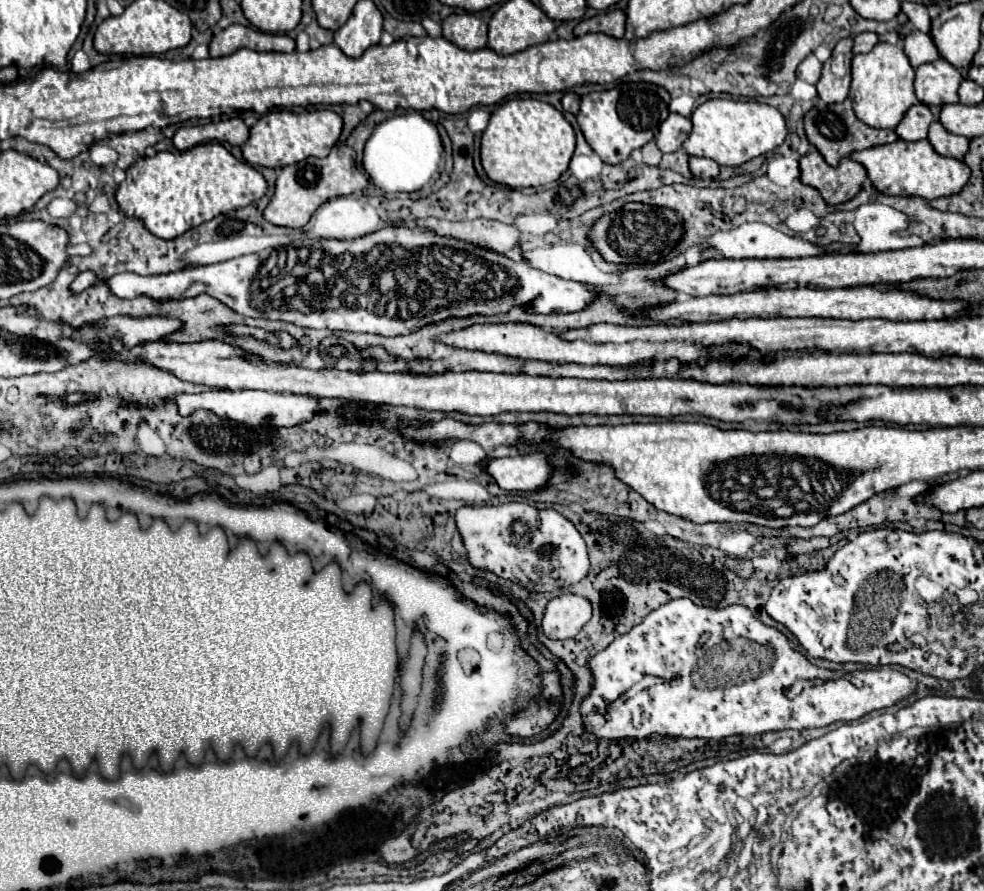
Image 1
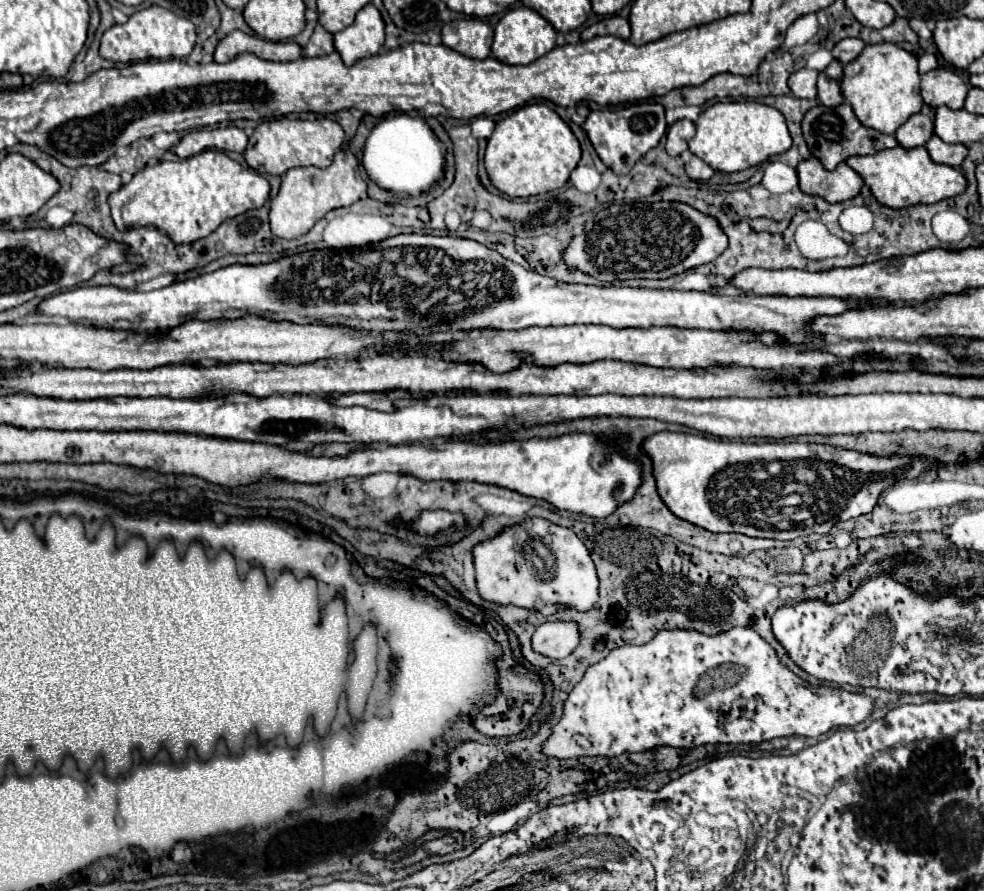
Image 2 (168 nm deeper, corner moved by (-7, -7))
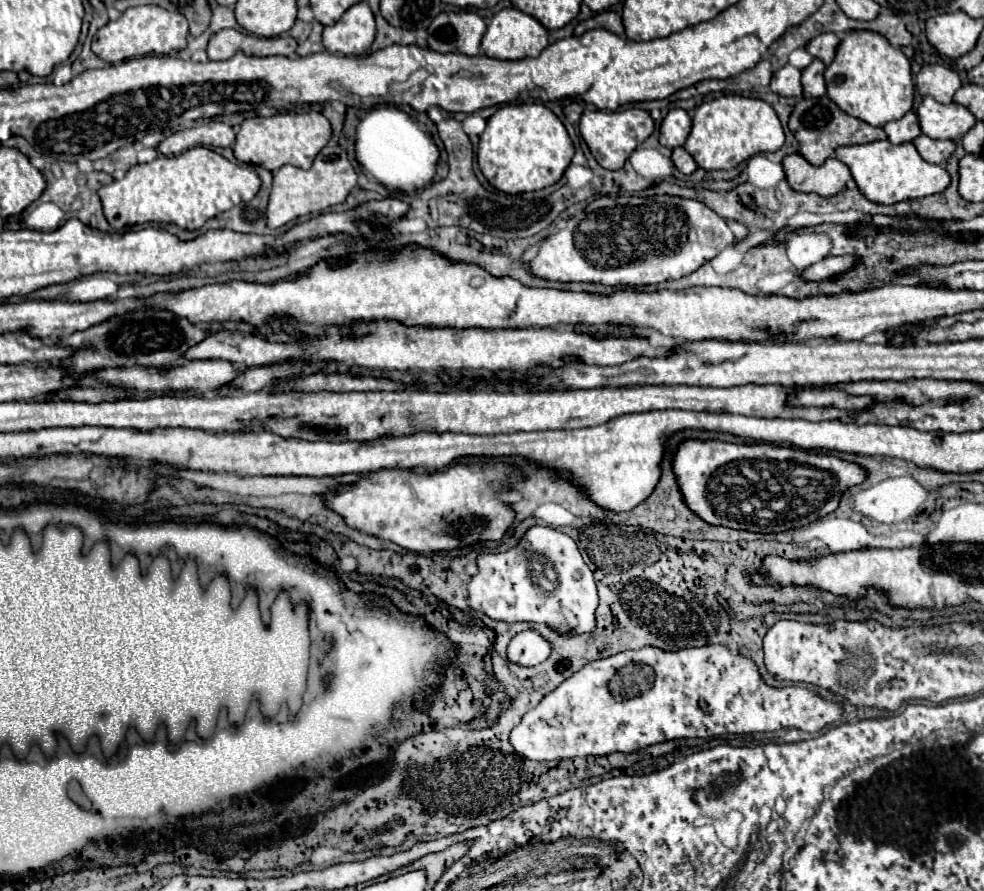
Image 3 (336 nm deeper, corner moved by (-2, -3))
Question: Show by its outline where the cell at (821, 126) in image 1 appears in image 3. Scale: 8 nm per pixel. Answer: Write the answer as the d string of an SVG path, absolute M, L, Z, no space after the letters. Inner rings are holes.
M828 96L824 98L802 98L788 120L790 132L796 136L800 144L800 154L810 162L810 164L824 164L826 158L832 156L832 152L838 146L850 146L850 144L866 144L874 140L886 140L886 134L878 126L870 126L854 116L844 114Z

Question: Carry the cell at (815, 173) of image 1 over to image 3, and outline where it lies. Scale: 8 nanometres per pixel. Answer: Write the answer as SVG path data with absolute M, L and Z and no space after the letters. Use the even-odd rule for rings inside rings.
M790 154L784 156L782 166L792 190L814 192L826 198L844 190L846 182L852 178L848 166L836 158L828 158L822 166L812 166L800 154Z

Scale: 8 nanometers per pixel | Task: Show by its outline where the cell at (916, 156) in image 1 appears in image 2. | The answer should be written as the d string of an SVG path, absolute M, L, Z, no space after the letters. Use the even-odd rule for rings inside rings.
M925 146L919 148L889 148L871 156L853 156L847 164L861 174L873 196L889 208L907 208L915 204L935 204L945 198L959 196L965 192L965 176L959 168L937 164L931 160Z

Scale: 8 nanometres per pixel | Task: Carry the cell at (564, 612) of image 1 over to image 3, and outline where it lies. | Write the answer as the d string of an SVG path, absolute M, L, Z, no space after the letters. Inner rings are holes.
M524 630L510 640L506 648L506 660L508 664L520 664L520 666L532 668L544 662L550 656L550 652L552 652L550 642L546 642L534 630Z

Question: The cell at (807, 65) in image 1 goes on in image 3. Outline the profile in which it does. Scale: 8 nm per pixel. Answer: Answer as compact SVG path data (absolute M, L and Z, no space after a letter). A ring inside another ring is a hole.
M786 64L778 72L774 72L770 80L770 90L780 96L802 96L802 84L800 84L800 70Z

